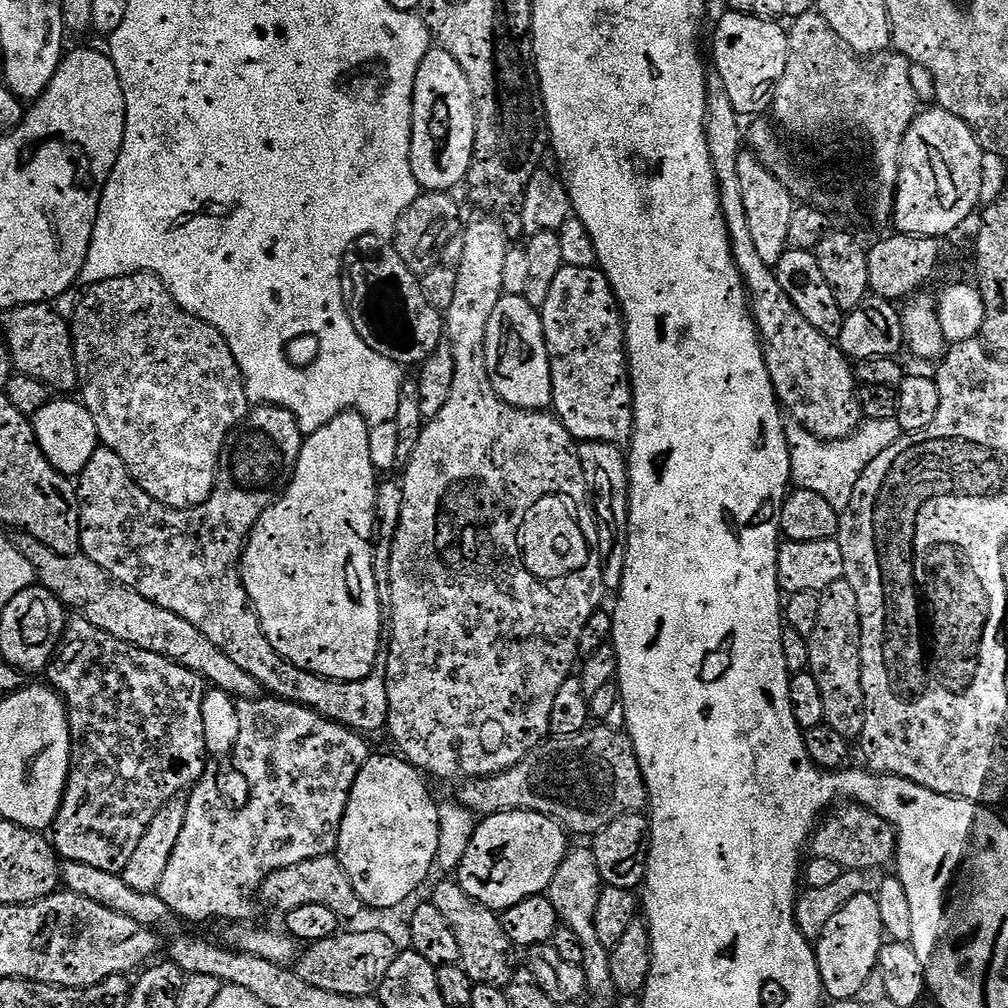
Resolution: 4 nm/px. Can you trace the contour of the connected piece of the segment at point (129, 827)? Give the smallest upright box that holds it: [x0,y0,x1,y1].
[50,642,208,873]

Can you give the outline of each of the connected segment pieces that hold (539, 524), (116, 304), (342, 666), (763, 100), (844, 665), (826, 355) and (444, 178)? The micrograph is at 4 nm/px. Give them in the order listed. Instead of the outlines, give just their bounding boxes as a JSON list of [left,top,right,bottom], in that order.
[[386,216,606,782],[71,272,250,508],[240,410,382,680],[712,10,788,117],[808,579,868,741],[720,178,862,440],[412,46,476,193]]

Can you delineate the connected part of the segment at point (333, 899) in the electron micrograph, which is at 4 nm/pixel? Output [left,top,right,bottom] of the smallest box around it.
[258,855,362,922]

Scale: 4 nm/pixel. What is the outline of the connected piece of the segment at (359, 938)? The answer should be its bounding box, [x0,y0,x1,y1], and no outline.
[295,932,398,996]

